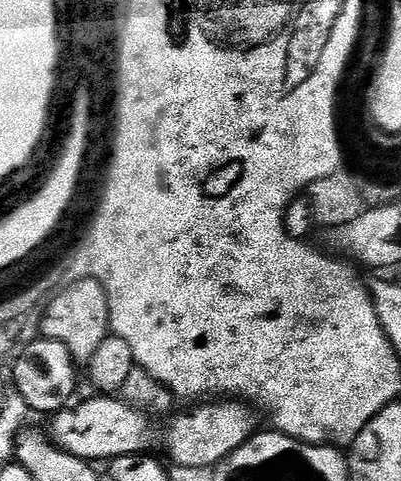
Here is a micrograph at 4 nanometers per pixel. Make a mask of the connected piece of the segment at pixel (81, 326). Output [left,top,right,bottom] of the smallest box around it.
[41,278,111,364]

